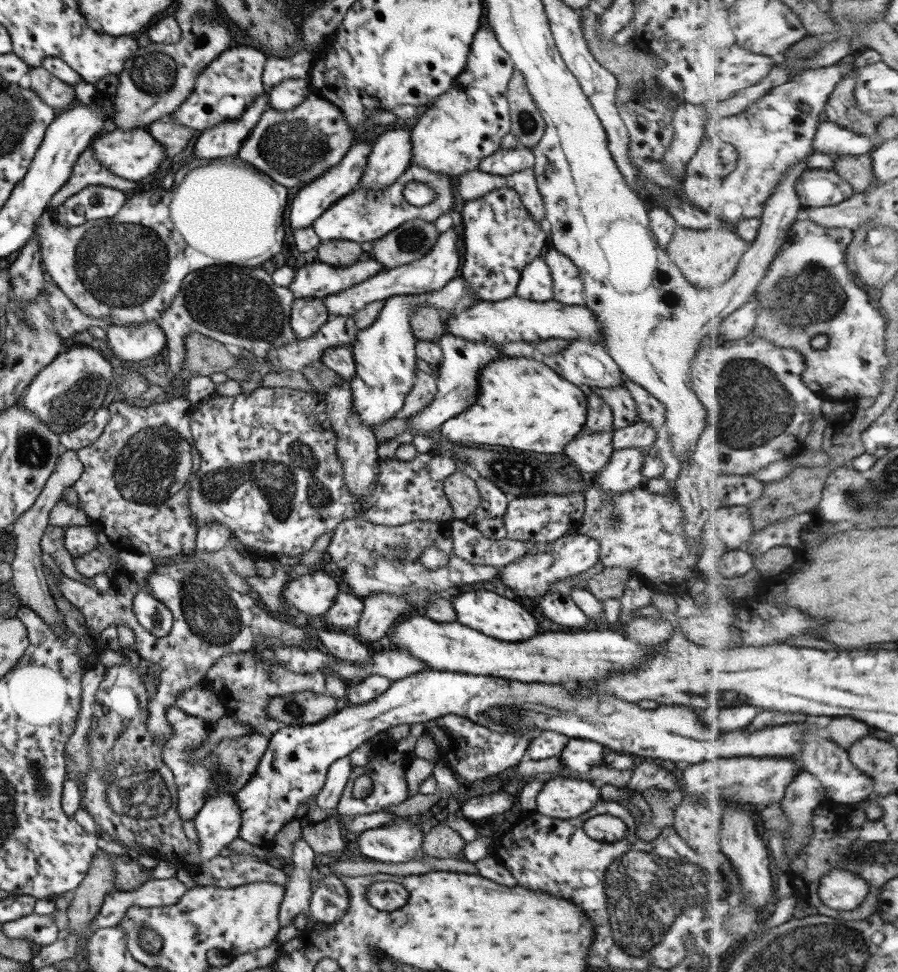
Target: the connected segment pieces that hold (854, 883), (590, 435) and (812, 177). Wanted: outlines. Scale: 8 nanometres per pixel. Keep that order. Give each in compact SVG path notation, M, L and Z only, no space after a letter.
M833 868L833 870L821 878L819 897L825 905L835 910L844 913L854 911L865 902L865 897L869 895L871 891L869 882L843 868Z
M581 429L563 447L562 454L586 476L599 471L611 457L611 430L587 431Z
M833 168L807 169L797 181L803 207L835 206L856 194L854 188Z

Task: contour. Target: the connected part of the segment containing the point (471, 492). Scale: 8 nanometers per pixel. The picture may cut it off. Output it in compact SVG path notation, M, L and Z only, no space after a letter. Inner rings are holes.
M459 468L445 477L442 486L455 519L464 520L465 516L477 512L480 504L479 491L473 480Z

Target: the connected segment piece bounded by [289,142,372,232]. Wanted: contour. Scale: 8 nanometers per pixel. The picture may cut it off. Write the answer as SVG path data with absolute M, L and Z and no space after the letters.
M371 142L353 143L337 164L329 167L327 171L323 171L321 176L311 180L311 183L294 191L295 195L291 198L291 204L289 204L289 228L292 232L296 228L309 227L329 205L332 205L337 199L357 186L359 177L363 173L363 167L365 167L367 153L371 151L371 144Z

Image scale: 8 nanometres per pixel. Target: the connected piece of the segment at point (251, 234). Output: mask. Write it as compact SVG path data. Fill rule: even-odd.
M215 160L212 164L199 166L188 171L173 190L163 190L158 186L155 190L142 189L140 192L129 194L125 204L111 218L86 221L77 227L63 228L45 211L39 215L39 219L35 222L32 236L36 235L36 242L40 246L41 267L44 276L54 286L57 286L57 289L77 311L91 318L103 318L103 320L109 318L109 322L115 326L139 326L143 322L157 322L161 312L170 308L173 298L180 290L183 277L195 270L211 265L235 265L251 269L256 265L258 268L267 267L272 258L280 252L283 244L283 237L285 236L285 232L283 232L283 212L285 212L285 206L287 206L287 193L289 191L251 165L243 163L237 166L237 164L227 164L224 160Z

